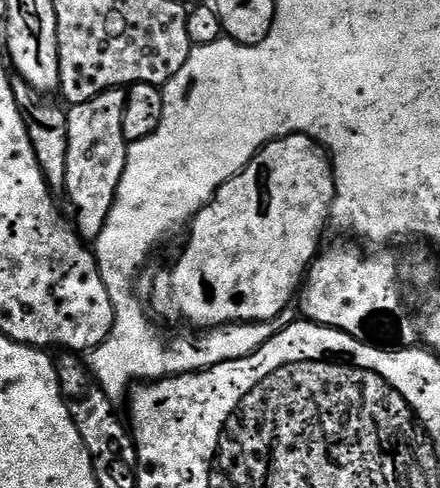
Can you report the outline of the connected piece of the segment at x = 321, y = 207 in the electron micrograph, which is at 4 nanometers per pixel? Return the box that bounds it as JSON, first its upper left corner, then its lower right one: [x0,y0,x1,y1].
[164,135,336,329]

